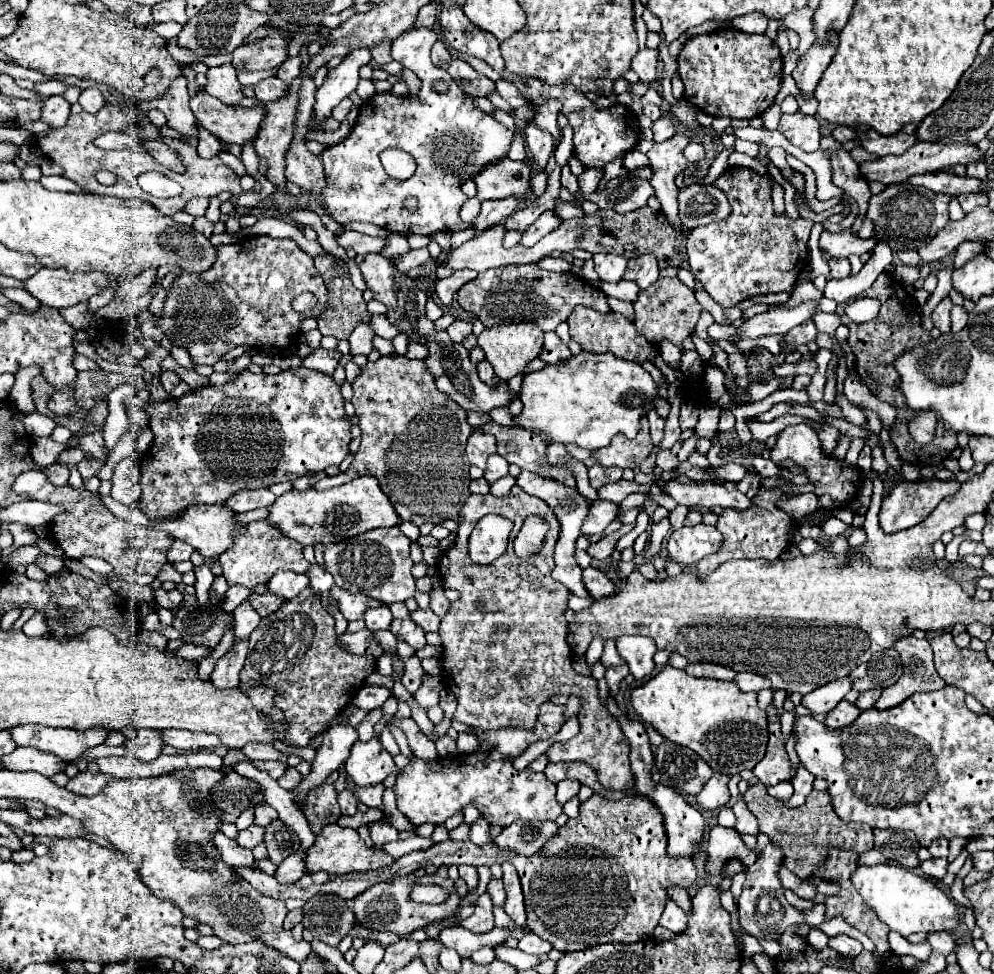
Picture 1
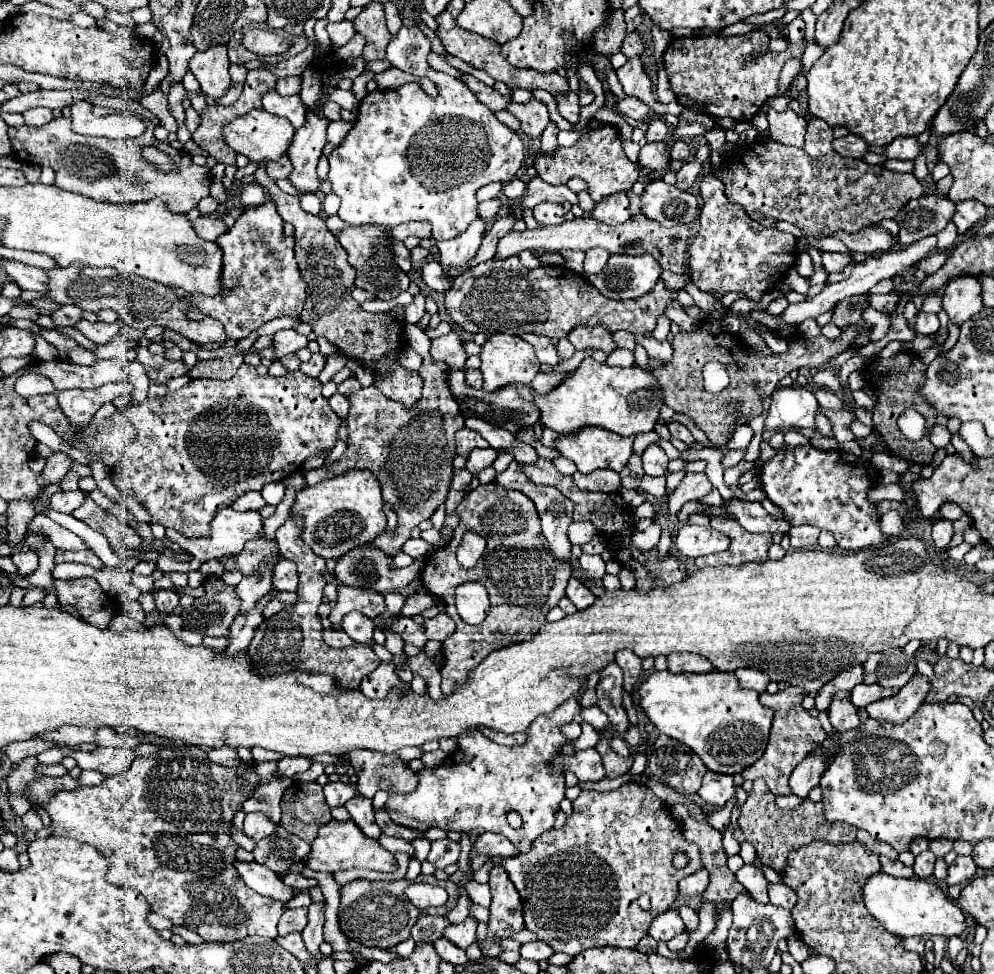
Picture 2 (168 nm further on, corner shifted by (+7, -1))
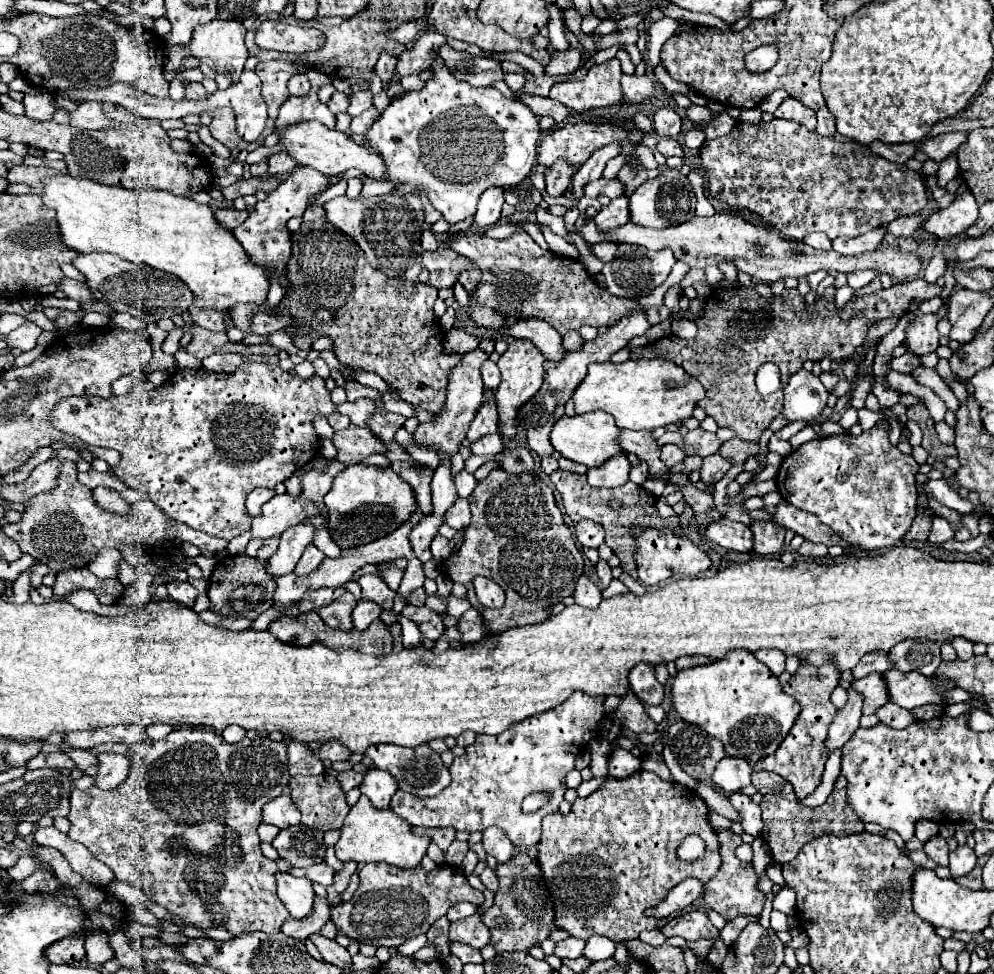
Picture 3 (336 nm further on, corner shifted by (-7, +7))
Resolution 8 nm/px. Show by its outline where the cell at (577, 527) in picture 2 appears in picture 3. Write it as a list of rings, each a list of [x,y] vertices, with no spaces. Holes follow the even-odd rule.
[[[580,520],[576,526],[576,538],[584,548],[598,548],[604,542],[604,528],[594,520]]]

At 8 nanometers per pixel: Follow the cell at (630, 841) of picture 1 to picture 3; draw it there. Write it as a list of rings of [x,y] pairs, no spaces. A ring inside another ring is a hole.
[[[638,770],[634,772],[632,776],[628,778],[608,778],[596,792],[592,792],[590,796],[586,798],[576,798],[576,802],[572,804],[572,810],[570,814],[552,814],[552,816],[546,816],[544,818],[544,824],[542,824],[542,838],[538,842],[538,866],[540,866],[540,872],[542,872],[542,878],[546,882],[546,888],[548,888],[548,894],[554,902],[554,924],[560,928],[560,930],[566,930],[570,936],[574,938],[580,938],[580,940],[590,940],[594,934],[600,934],[600,936],[606,936],[614,942],[622,942],[622,940],[632,940],[632,938],[638,938],[638,934],[642,930],[654,930],[660,920],[658,918],[650,918],[646,916],[646,910],[656,906],[658,902],[664,900],[664,896],[676,886],[680,884],[684,878],[688,876],[696,876],[704,882],[708,882],[712,876],[716,876],[716,872],[720,870],[720,852],[718,852],[718,840],[716,840],[716,834],[714,834],[714,828],[708,824],[708,808],[704,804],[704,800],[694,792],[694,790],[688,790],[680,784],[672,784],[672,782],[664,782],[662,778],[658,778],[654,772],[646,772],[646,770]],[[688,834],[698,834],[702,840],[706,840],[706,856],[702,860],[696,860],[696,862],[682,862],[676,858],[676,848],[680,844],[680,840]]]

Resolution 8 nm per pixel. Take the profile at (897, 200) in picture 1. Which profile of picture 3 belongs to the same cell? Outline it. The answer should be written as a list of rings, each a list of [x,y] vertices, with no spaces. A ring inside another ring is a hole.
[[[970,190],[958,194],[952,204],[944,210],[936,210],[924,222],[924,230],[936,234],[938,238],[962,234],[968,226],[972,226],[978,218],[978,204]]]

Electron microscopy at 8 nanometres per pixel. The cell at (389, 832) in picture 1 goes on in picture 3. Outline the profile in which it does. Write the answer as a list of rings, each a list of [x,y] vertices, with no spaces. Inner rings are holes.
[[[368,770],[364,776],[364,782],[360,784],[360,792],[372,802],[374,808],[378,810],[386,810],[390,808],[390,800],[394,796],[394,792],[398,790],[396,780],[384,772],[384,770]]]

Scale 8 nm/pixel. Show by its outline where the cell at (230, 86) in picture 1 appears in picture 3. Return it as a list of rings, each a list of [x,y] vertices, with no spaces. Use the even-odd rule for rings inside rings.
[[[212,20],[212,22],[196,28],[192,40],[186,44],[184,50],[180,46],[168,46],[164,68],[166,70],[180,70],[180,58],[182,56],[196,56],[196,58],[200,58],[200,62],[208,64],[214,72],[228,74],[228,76],[232,76],[232,82],[236,82],[236,80],[240,80],[240,72],[244,70],[244,62],[248,58],[248,50],[246,50],[246,44],[244,44],[244,34],[246,34],[246,28],[240,22]]]

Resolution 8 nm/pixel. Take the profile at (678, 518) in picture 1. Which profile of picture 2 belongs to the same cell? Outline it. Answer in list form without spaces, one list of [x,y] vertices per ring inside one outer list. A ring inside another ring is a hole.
[[[686,474],[682,478],[680,486],[670,494],[668,512],[676,514],[682,508],[682,504],[686,504],[690,500],[696,500],[696,498],[702,498],[710,490],[712,490],[712,484],[706,478],[706,474]]]

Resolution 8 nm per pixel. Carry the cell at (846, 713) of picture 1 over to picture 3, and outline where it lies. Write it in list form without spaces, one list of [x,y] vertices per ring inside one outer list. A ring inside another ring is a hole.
[[[872,674],[866,678],[860,678],[852,684],[852,688],[864,696],[862,714],[876,714],[876,710],[888,702],[888,692],[884,692],[884,684],[880,684],[882,674]]]

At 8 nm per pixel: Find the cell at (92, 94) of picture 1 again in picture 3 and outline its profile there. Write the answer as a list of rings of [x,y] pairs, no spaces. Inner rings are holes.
[[[84,102],[74,112],[70,112],[70,124],[84,130],[104,130],[114,122],[104,114],[100,102]]]

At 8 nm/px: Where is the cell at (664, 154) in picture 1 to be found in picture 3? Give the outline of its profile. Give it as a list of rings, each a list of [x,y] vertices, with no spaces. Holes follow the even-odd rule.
[[[660,138],[658,142],[658,150],[668,158],[668,156],[682,156],[682,148],[678,144],[678,140],[668,140],[668,138]]]

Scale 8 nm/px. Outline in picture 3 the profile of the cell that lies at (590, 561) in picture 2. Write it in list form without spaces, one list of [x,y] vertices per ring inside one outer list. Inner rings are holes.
[[[598,560],[598,564],[596,564],[596,572],[598,572],[598,578],[600,578],[602,586],[608,586],[610,580],[612,580],[612,568],[610,568],[608,560]]]

